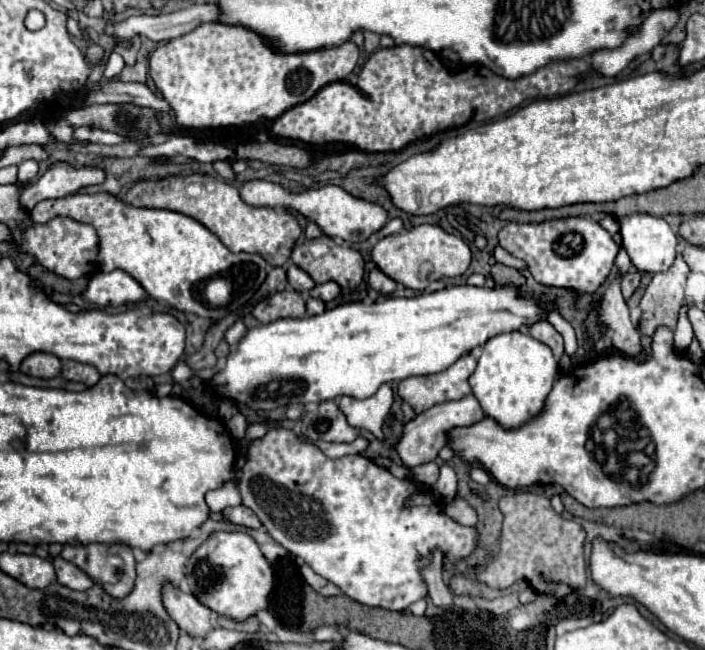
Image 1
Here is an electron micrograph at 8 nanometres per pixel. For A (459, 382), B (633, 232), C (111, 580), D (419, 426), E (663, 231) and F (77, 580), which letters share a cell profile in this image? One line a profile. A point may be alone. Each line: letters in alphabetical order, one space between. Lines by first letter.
A
B E
C
D
F

